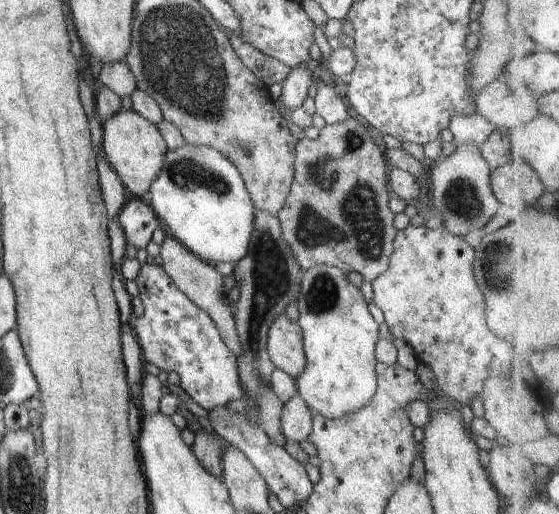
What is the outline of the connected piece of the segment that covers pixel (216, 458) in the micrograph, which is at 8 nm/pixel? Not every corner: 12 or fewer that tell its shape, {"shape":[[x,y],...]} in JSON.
{"shape":[[204,429],[190,448],[205,472],[222,477],[225,443]]}

